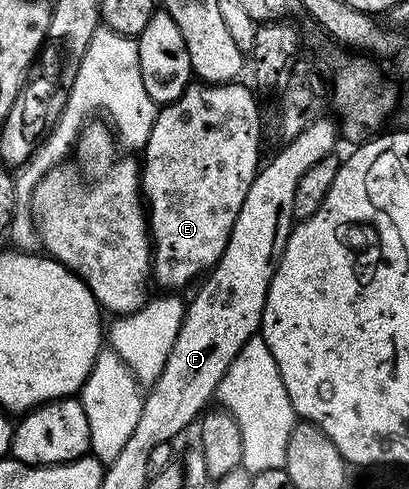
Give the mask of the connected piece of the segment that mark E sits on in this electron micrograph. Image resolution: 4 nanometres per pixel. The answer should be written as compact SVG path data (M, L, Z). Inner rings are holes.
M204 82L190 83L184 94L175 102L164 105L158 111L155 118L155 126L151 126L151 138L147 138L143 149L145 161L140 161L141 170L141 195L147 205L149 218L149 234L153 250L153 274L152 279L162 284L165 290L181 290L184 284L189 284L193 279L204 277L216 264L227 250L227 238L231 238L231 230L235 226L235 218L239 218L239 209L243 206L243 198L247 198L247 190L251 190L251 182L257 177L257 169L262 163L261 156L261 108L257 105L258 93L252 87L241 84L242 82L230 82L227 84L206 84Z

